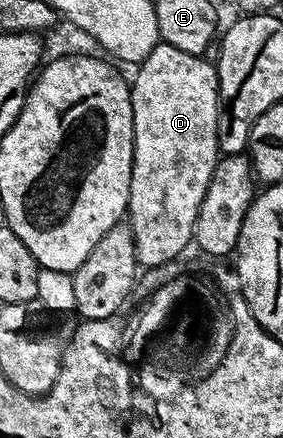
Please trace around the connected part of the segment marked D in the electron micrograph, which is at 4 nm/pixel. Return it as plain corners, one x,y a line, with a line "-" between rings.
158,42
144,57
142,63
137,64
138,71
132,78
130,88
130,100
132,101
132,113
134,114
134,164
132,165
132,181
130,182
130,206
128,208
128,222
134,234
134,245
138,266
142,269
159,267
165,263
173,263
179,258
178,254
187,246
191,246
194,237
194,222
200,209
200,201
204,201
204,193
208,189
208,181
212,181
212,169
218,164
220,152
218,149
218,69
215,64
209,63
200,55
184,53
184,49
176,49
167,43

